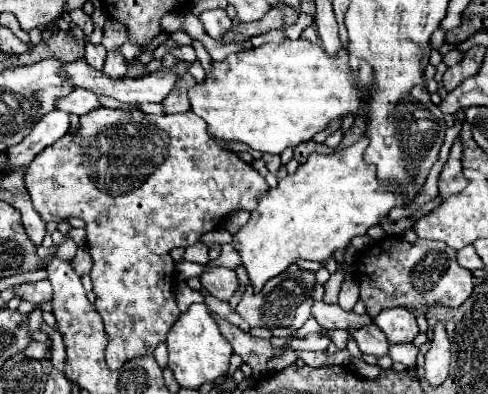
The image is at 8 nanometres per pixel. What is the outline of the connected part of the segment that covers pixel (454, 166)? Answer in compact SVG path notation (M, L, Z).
M457 137L453 147L451 147L449 159L447 159L447 163L441 171L441 179L439 179L439 193L441 193L443 199L447 199L449 195L459 193L467 185L467 179L461 173L461 161L459 161L461 157L463 157L463 143Z

